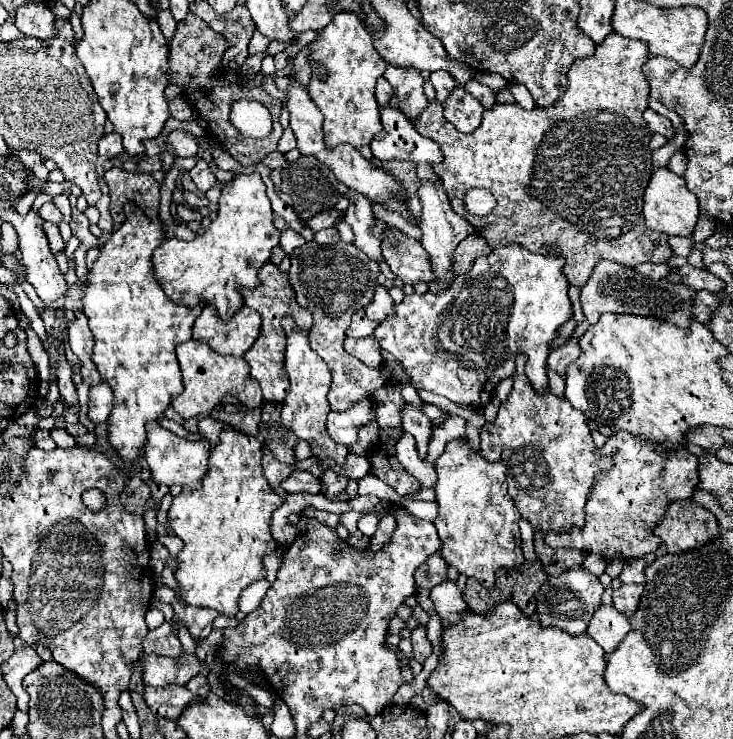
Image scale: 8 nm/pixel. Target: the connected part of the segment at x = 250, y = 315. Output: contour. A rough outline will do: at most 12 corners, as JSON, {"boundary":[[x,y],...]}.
{"boundary":[[207,305],[192,338],[221,355],[243,357],[261,317],[243,305],[227,323]]}

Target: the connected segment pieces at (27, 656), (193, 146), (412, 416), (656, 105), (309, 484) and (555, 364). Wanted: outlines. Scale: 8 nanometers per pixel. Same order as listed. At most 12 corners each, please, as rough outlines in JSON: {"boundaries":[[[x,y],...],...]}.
{"boundaries":[[[33,647],[17,649],[3,663],[3,677],[17,695],[17,709],[27,713],[29,695],[21,681],[43,665]],[[183,129],[167,135],[163,151],[175,157],[193,157],[197,139]],[[411,405],[401,421],[415,437],[419,455],[427,457],[431,421]],[[649,97],[649,107],[667,117],[675,127],[683,119],[663,103]],[[293,471],[281,487],[287,493],[319,493],[321,481]],[[569,337],[553,349],[547,365],[565,375],[579,357],[579,339]]]}

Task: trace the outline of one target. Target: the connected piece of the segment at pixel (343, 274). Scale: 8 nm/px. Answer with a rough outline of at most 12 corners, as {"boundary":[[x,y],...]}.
{"boundary":[[353,243],[291,253],[289,283],[313,313],[329,403],[345,411],[389,379],[345,353],[355,311],[373,301],[379,263]]}

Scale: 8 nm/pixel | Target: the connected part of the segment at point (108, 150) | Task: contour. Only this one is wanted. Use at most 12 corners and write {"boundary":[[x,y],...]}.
{"boundary":[[107,133],[99,141],[99,155],[123,153],[121,137]]}

